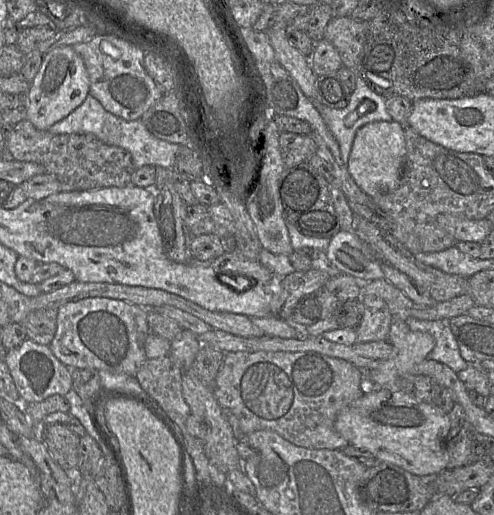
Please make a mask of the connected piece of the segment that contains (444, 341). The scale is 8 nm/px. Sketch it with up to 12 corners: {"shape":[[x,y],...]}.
{"shape":[[408,318],[411,330],[428,333],[435,347],[427,359],[456,373],[470,363],[461,356],[448,321]]}

